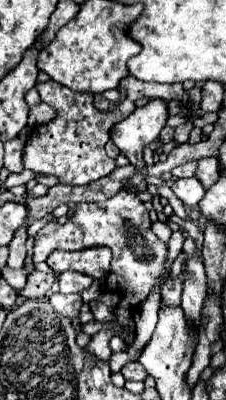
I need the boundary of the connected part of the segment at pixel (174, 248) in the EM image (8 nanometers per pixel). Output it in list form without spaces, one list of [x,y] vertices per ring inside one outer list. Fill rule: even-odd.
[[[175,230],[173,236],[171,236],[171,240],[169,240],[169,260],[167,260],[167,264],[165,264],[165,274],[169,272],[171,262],[175,260],[175,256],[181,252],[181,248],[183,248],[183,240],[185,240],[183,232],[181,232],[181,230]]]

